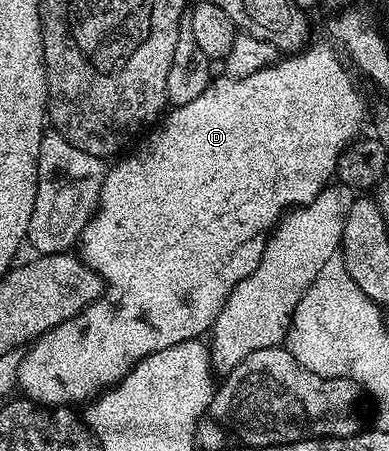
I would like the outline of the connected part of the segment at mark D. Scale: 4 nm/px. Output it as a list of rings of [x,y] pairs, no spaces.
[[[314,43],[295,53],[288,53],[277,58],[272,66],[258,69],[258,73],[252,73],[250,77],[213,78],[208,88],[198,93],[198,97],[194,97],[194,101],[181,107],[172,107],[163,116],[159,126],[151,132],[153,135],[129,159],[124,159],[121,163],[114,164],[113,167],[111,164],[105,170],[100,206],[92,215],[92,220],[86,225],[84,232],[80,234],[78,244],[80,258],[104,280],[106,284],[104,293],[82,313],[78,313],[73,319],[62,321],[62,325],[41,335],[23,352],[21,367],[17,371],[16,379],[16,387],[23,398],[32,399],[36,403],[43,403],[49,407],[66,407],[77,405],[76,403],[87,404],[106,388],[118,383],[129,369],[140,359],[146,358],[148,354],[168,349],[180,342],[199,340],[203,331],[204,334],[211,332],[213,323],[219,311],[226,305],[226,299],[230,296],[231,290],[243,278],[250,276],[250,273],[258,267],[258,263],[262,261],[272,230],[292,208],[300,207],[303,203],[309,203],[314,197],[318,197],[318,193],[324,190],[329,180],[335,176],[338,157],[349,143],[361,134],[360,126],[364,123],[364,99],[360,96],[355,81],[348,76],[347,69],[340,64],[340,59],[330,44]]]

